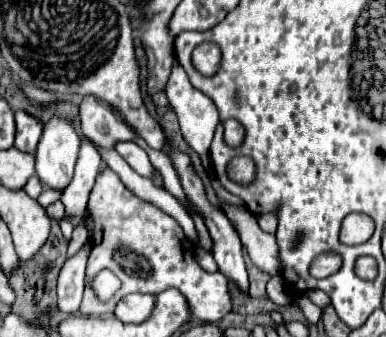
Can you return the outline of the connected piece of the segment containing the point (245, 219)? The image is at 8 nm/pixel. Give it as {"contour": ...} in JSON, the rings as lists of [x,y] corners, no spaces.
{"contour":[[[223,205],[225,215],[235,223],[243,247],[247,249],[251,261],[265,273],[269,275],[281,275],[281,267],[279,267],[279,251],[277,251],[277,243],[275,243],[275,235],[261,231],[261,227],[257,225],[257,217],[251,215],[245,207],[231,207],[231,205]]]}

